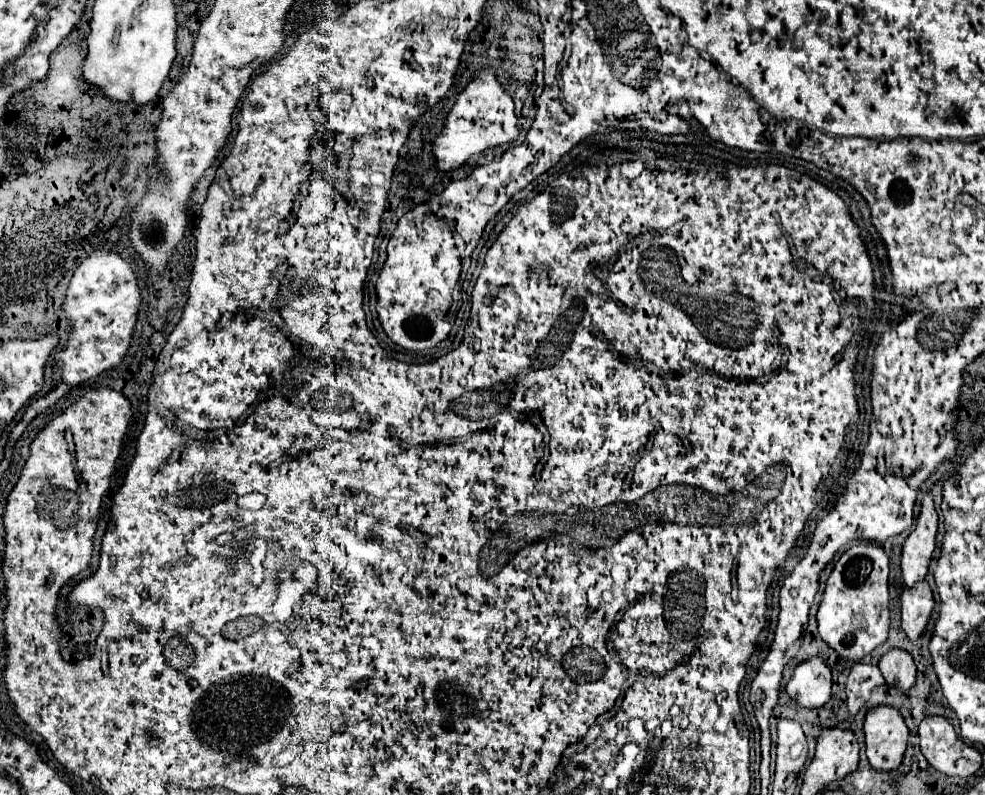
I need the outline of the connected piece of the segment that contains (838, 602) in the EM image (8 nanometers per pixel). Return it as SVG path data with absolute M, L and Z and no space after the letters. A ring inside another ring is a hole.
M853 545L837 559L825 581L823 599L817 611L817 629L823 641L847 659L863 659L877 645L885 643L889 631L889 559L879 545Z

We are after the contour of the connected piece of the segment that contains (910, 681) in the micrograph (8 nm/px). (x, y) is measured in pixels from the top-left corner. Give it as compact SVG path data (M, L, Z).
M891 649L879 659L879 669L887 681L887 685L897 687L901 691L909 691L915 685L915 663L909 651L905 649Z

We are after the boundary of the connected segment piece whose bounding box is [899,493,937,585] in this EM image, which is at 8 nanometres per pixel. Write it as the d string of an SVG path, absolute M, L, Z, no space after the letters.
M925 493L921 511L917 515L915 529L903 541L901 547L901 573L907 585L913 585L927 575L927 567L935 549L937 535L937 511L933 507L933 495Z

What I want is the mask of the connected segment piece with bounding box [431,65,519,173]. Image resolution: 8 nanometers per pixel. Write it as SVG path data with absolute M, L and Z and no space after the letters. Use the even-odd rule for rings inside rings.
M479 67L467 87L457 95L455 105L447 113L443 131L433 139L433 157L439 173L459 169L471 155L483 153L489 147L515 143L519 137L517 117L511 95L501 87L491 67Z

